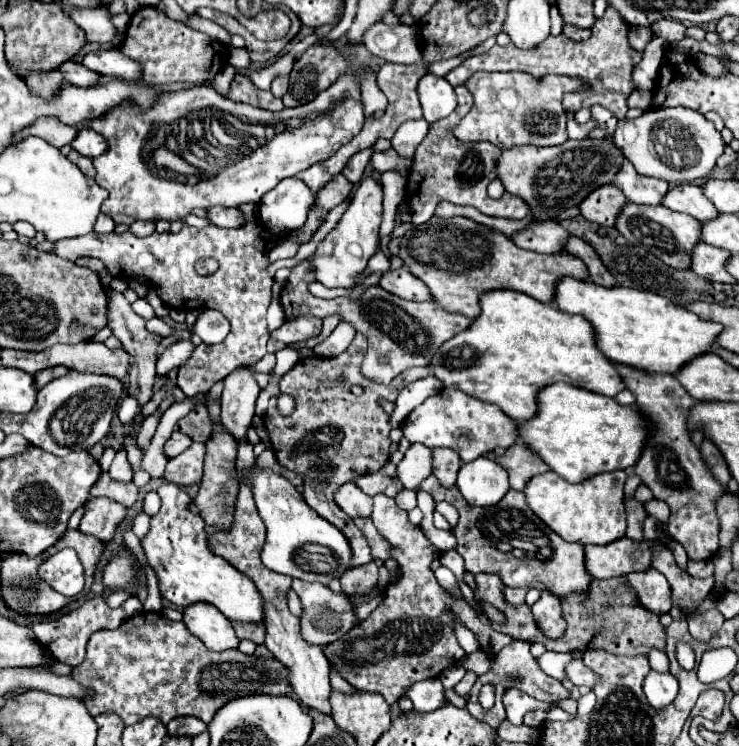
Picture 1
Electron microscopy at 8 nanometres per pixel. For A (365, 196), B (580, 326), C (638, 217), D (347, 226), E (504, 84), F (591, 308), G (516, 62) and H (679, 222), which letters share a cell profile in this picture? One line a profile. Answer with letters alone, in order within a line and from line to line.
A D
B
C H
E
F
G

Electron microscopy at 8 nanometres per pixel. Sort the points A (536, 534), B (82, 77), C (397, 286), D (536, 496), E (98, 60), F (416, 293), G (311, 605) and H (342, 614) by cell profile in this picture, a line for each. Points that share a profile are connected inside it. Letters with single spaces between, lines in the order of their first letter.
A
B
C F
D
E
G H

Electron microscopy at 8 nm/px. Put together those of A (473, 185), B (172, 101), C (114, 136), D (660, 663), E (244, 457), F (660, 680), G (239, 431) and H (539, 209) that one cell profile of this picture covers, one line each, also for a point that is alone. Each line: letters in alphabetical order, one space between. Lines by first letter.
A
B C
D
E
F
G
H

